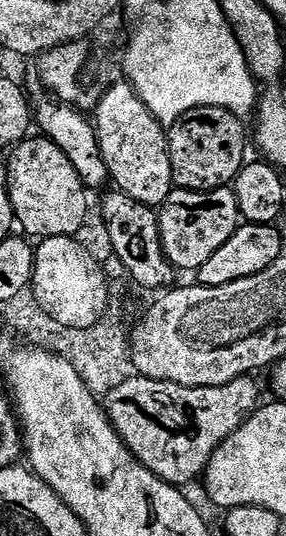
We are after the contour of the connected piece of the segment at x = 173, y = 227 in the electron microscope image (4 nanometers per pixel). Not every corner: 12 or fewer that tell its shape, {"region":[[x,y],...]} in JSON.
{"region":[[232,188],[160,206],[174,270],[201,268],[242,220]]}

